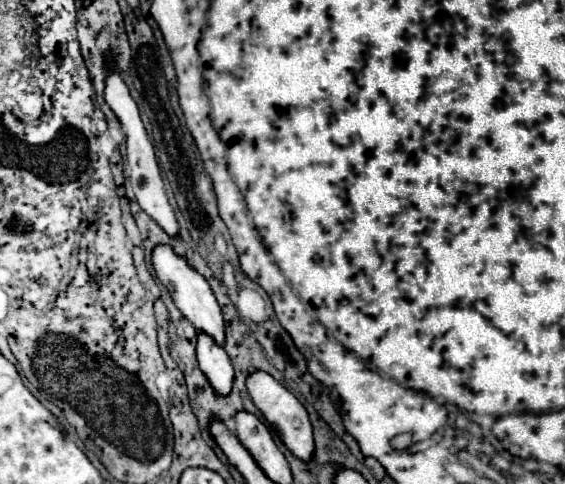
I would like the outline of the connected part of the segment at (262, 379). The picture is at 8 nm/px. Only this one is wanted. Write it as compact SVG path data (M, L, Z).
M249 372L247 374L247 392L253 398L255 406L263 412L267 422L275 428L275 432L279 434L283 444L297 458L309 460L313 456L313 430L311 430L311 422L309 422L309 416L307 416L307 410L303 408L303 404L281 382L277 382L267 372Z

